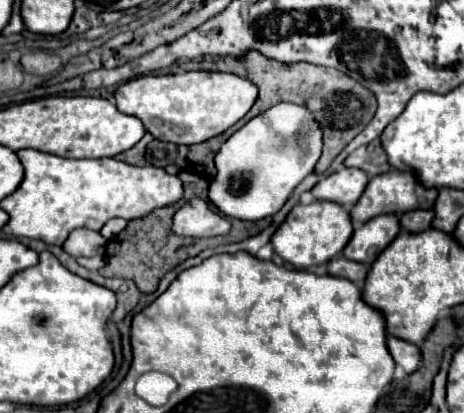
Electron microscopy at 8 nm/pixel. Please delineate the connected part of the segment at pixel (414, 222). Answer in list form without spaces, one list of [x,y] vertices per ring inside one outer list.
[[[414,210],[410,214],[404,214],[400,218],[400,226],[412,234],[418,234],[418,232],[424,232],[430,228],[432,224],[432,210]]]

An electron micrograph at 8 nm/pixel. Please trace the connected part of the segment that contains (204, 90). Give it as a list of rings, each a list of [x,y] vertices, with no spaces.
[[[178,72],[166,76],[140,76],[114,92],[120,112],[140,118],[156,140],[174,144],[200,144],[234,126],[254,104],[258,88],[224,72]]]

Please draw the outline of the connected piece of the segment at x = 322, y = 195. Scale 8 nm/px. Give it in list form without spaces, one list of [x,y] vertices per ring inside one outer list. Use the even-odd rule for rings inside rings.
[[[342,168],[326,178],[322,178],[314,188],[312,194],[316,200],[336,202],[344,208],[352,208],[352,204],[360,198],[368,184],[368,174],[358,168]]]

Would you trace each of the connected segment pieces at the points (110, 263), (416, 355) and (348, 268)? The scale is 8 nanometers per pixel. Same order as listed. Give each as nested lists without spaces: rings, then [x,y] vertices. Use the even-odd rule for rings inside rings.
[[[186,196],[182,200],[178,200],[176,204],[170,204],[166,208],[158,208],[152,210],[150,214],[146,214],[144,218],[136,218],[130,220],[128,226],[108,242],[104,258],[106,258],[106,266],[98,270],[98,274],[106,276],[106,278],[126,278],[132,280],[140,292],[150,294],[156,290],[158,280],[172,268],[176,268],[180,262],[184,262],[190,256],[196,256],[200,250],[204,248],[214,248],[218,244],[232,244],[238,240],[244,240],[248,236],[248,222],[234,222],[234,228],[228,236],[220,236],[220,238],[208,238],[208,240],[194,240],[194,238],[180,238],[172,232],[172,216],[178,208],[182,208],[186,204]]]
[[[386,338],[386,346],[394,358],[394,362],[398,366],[404,368],[406,374],[414,372],[418,368],[418,362],[420,362],[420,352],[418,352],[418,346],[414,344],[408,344],[408,342],[402,342],[398,338]]]
[[[344,256],[334,258],[334,260],[328,262],[328,274],[330,274],[330,276],[346,278],[346,280],[354,282],[358,288],[364,284],[366,272],[368,272],[368,266],[358,264],[358,262],[352,262],[352,260],[346,260]]]

